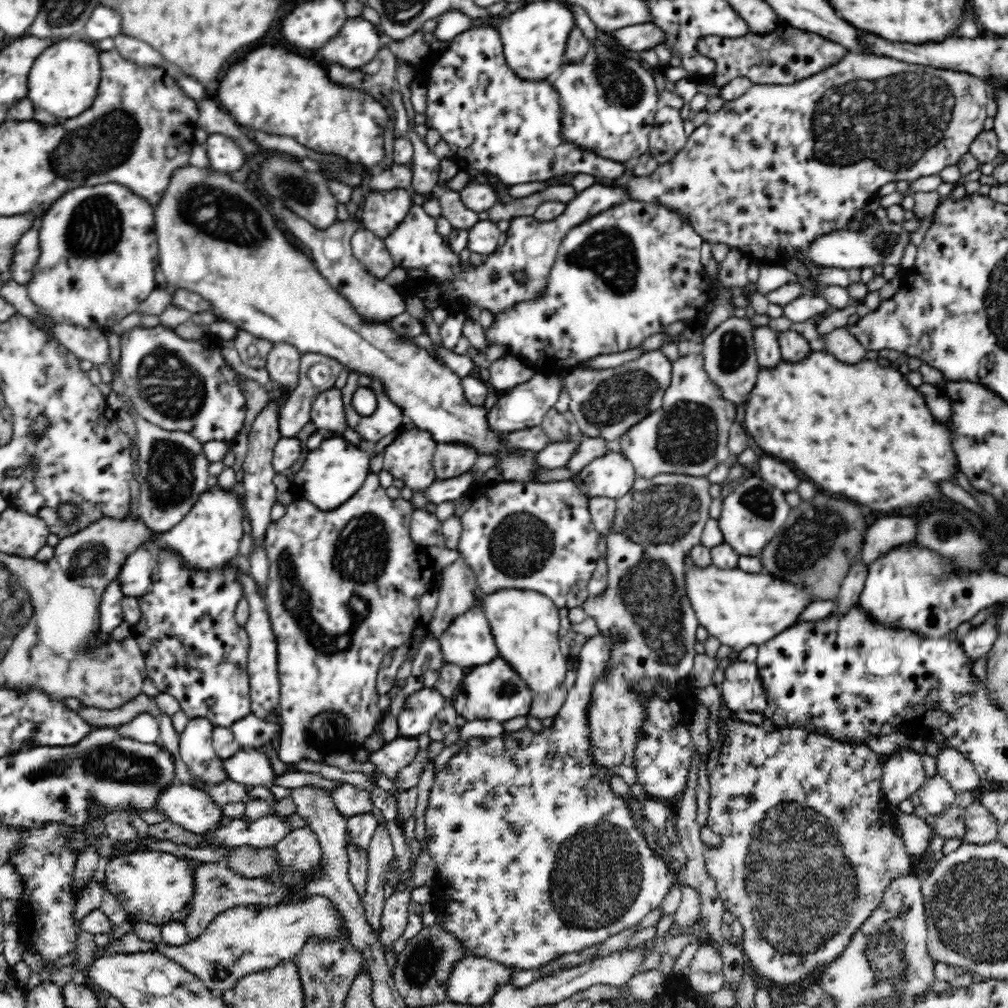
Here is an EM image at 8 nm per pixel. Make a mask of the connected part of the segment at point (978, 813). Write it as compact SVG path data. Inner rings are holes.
M975 800L965 809L965 842L988 844L996 841L1000 826L992 813L979 800Z

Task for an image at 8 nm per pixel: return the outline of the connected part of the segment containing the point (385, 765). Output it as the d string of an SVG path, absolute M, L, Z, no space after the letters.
M399 736L380 750L363 755L361 760L374 764L381 774L394 779L402 767L408 766L414 760L418 750L419 742L416 738Z

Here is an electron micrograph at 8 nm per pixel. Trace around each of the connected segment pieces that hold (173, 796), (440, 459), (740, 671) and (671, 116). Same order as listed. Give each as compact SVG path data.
M174 783L160 794L157 810L164 812L170 822L202 836L219 829L226 818L223 805L214 802L206 791L188 784Z
M440 443L433 456L435 475L440 480L460 476L470 471L481 455L466 443Z
M736 661L725 670L722 684L724 711L764 713L768 698L756 664Z
M666 106L658 109L654 120L654 127L649 134L649 152L660 166L664 166L686 146L688 136L682 127L684 119L680 111L674 108Z

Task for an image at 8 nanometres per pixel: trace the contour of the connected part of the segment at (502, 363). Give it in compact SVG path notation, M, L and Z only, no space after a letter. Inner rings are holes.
M504 354L490 362L486 372L490 376L487 383L495 394L528 382L535 374L520 357L510 354Z

